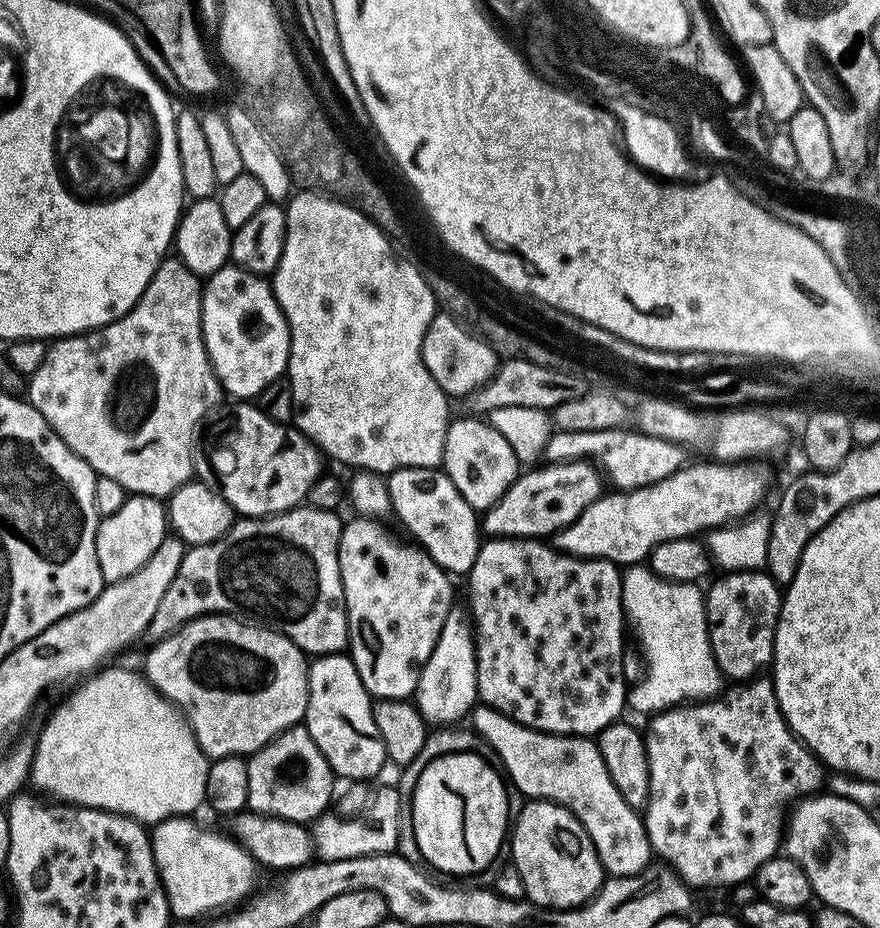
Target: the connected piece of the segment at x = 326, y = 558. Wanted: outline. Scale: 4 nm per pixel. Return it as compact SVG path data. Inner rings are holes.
M297 506L275 516L240 518L227 534L209 544L189 547L166 590L154 618L150 618L146 636L149 641L165 640L184 624L199 616L223 614L233 618L251 618L281 632L305 654L315 658L344 652L348 646L348 611L340 577L340 530L342 520L336 512Z

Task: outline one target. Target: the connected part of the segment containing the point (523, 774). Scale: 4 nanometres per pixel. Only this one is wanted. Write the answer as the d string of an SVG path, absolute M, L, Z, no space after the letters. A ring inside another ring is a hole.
M487 706L477 707L470 720L484 735L481 737L501 756L503 771L513 789L516 787L522 795L528 796L524 798L560 804L575 816L586 830L609 877L633 876L653 863L654 853L641 813L628 805L622 794L618 794L618 786L614 786L606 762L602 762L595 739L539 732Z

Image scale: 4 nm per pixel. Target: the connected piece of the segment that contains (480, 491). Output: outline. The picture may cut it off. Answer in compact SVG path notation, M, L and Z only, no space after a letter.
M453 419L448 425L442 470L450 482L458 486L458 494L462 494L477 513L483 514L496 505L506 490L510 490L516 477L521 475L522 465L518 458L514 458L514 450L510 450L506 438L502 438L487 419L464 419L468 420Z

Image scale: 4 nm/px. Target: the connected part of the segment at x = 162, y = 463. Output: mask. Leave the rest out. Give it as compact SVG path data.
M166 258L154 270L154 278L142 290L138 302L122 318L110 322L101 328L93 328L91 332L80 332L76 336L62 336L53 339L48 345L48 353L42 361L42 366L34 370L32 376L27 377L28 393L26 399L29 404L33 404L46 418L46 422L78 454L84 461L92 467L97 476L114 478L118 486L122 486L129 494L138 496L155 496L157 498L167 498L174 490L178 490L184 484L193 479L192 471L192 438L197 435L202 421L221 403L222 389L220 380L216 377L216 371L212 368L212 363L208 357L208 351L204 345L204 335L202 334L202 298L204 289L201 277L195 276L190 269L178 258Z

